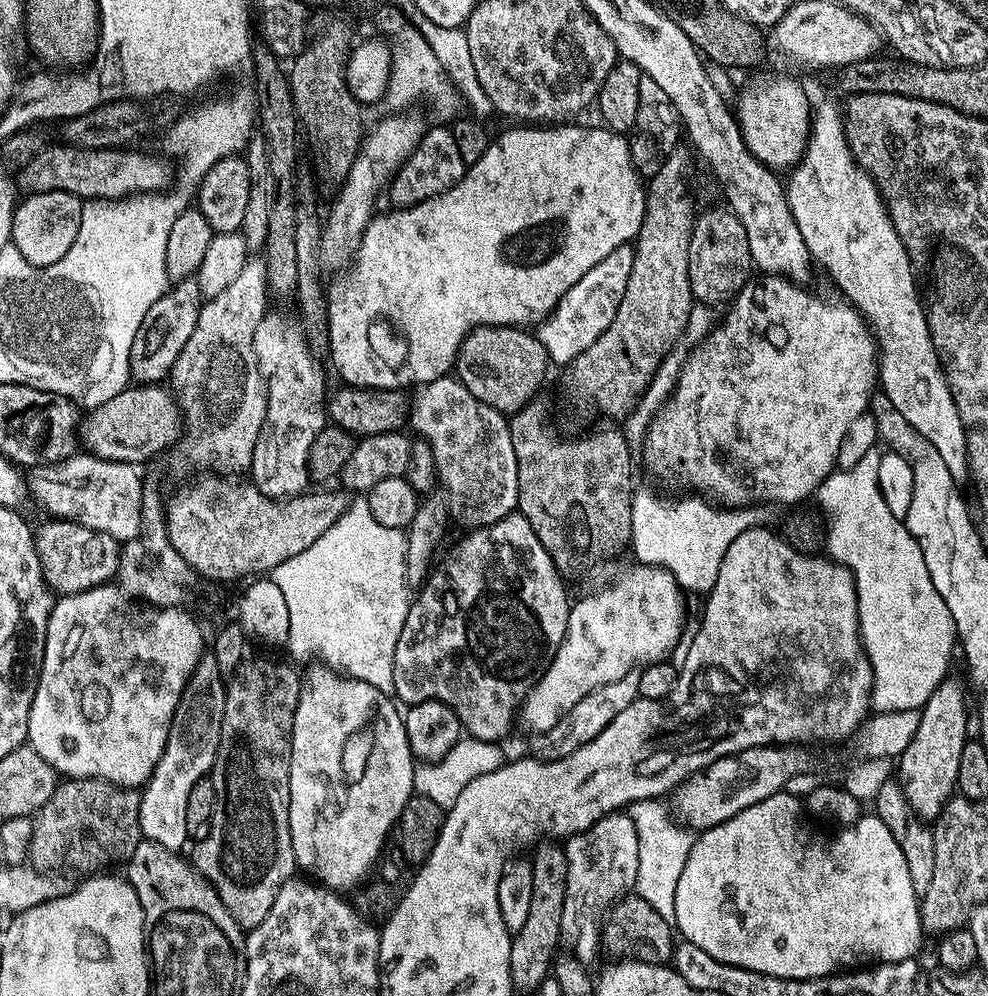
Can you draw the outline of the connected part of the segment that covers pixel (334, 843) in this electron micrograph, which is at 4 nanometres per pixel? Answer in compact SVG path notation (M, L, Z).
M313 666L316 667L303 673L298 706L294 710L290 754L290 838L296 866L301 873L326 888L355 890L369 879L374 865L381 859L380 847L388 831L397 827L406 802L414 795L417 761L410 750L401 709L389 693L351 676L333 672L327 666Z

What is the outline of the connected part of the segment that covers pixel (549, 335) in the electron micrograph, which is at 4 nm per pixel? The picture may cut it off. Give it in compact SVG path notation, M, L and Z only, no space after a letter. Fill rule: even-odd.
M623 244L612 250L589 273L584 274L562 296L555 310L537 325L538 340L543 344L549 359L555 365L556 363L561 366L571 364L578 354L582 354L599 335L603 334L606 327L610 326L630 280L634 252L635 247L632 244Z

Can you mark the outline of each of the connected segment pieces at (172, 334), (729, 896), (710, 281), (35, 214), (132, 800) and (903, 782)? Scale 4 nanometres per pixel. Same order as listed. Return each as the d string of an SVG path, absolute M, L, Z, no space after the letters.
M195 278L177 281L163 296L146 310L146 318L142 318L142 326L138 326L138 334L134 334L134 346L130 346L130 366L132 380L136 384L158 384L167 381L172 374L174 362L178 362L178 354L182 354L182 346L194 334L194 326L198 326L198 314L202 307L199 282Z
M781 790L775 792L770 798L762 798L762 802L754 802L754 806L746 806L746 810L742 810L738 814L734 814L734 818L730 818L726 822L722 822L713 828L705 828L693 839L692 849L690 850L690 858L686 858L686 866L682 866L682 878L678 878L678 890L674 890L674 914L676 919L674 921L674 928L677 933L680 932L687 943L698 946L702 950L706 950L706 954L710 954L714 958L718 958L727 964L733 964L739 968L746 970L754 970L758 974L766 974L774 978L786 978L787 980L818 980L822 976L830 976L839 973L841 970L856 970L861 966L879 966L882 964L897 964L903 960L911 960L921 951L922 945L920 943L926 940L926 933L920 927L920 902L917 897L914 885L910 883L910 870L906 867L906 858L902 854L902 849L898 847L898 842L894 842L894 834L890 834L890 829L886 827L886 822L882 822L874 814L861 815L860 819L855 820L853 824L841 827L840 832L831 840L828 836L815 836L812 833L812 828L807 824L806 808L796 796L791 796L791 791Z
M727 207L701 211L690 234L690 290L697 304L727 305L736 299L753 275L754 265L750 254L750 242L746 242L746 230L742 222Z
M66 191L35 192L24 199L15 210L12 243L22 254L27 267L45 268L58 262L74 244L81 228L83 201Z
M65 779L57 783L50 802L35 813L32 822L32 841L28 847L29 857L60 856L64 868L77 868L83 874L104 870L107 864L123 865L140 845L140 792L132 786L111 784L105 780Z
M945 678L930 694L930 698L919 709L918 730L910 746L898 757L900 776L898 783L906 794L906 802L925 822L935 821L936 816L956 792L958 761L962 746L970 739L968 732L968 708L964 705L964 692L953 678Z

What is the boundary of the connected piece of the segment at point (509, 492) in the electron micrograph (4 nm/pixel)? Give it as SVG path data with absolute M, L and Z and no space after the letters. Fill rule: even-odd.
M450 374L432 380L417 392L419 394L409 409L408 424L427 442L434 454L437 481L447 498L449 519L464 530L475 530L511 515L517 509L518 466L507 415L475 398L460 380Z

